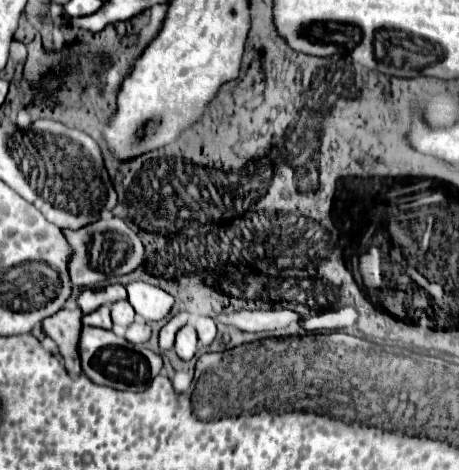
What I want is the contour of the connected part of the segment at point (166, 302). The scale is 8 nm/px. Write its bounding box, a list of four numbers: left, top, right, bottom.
[126,282,174,322]

